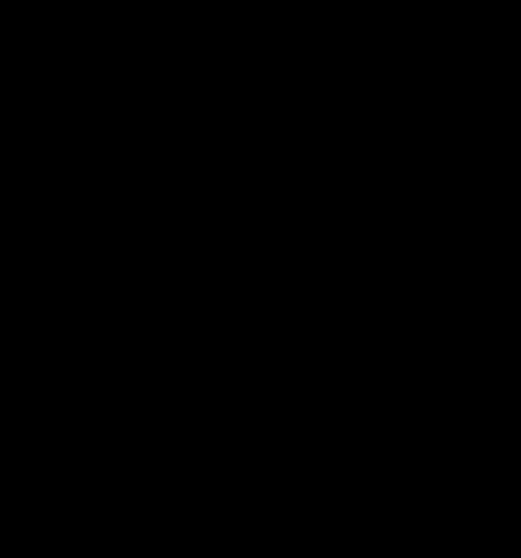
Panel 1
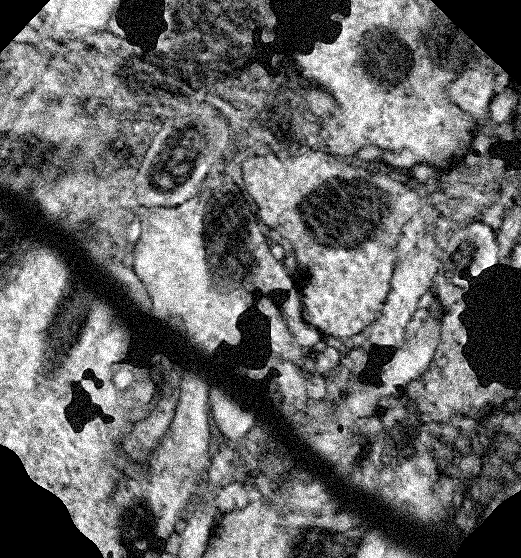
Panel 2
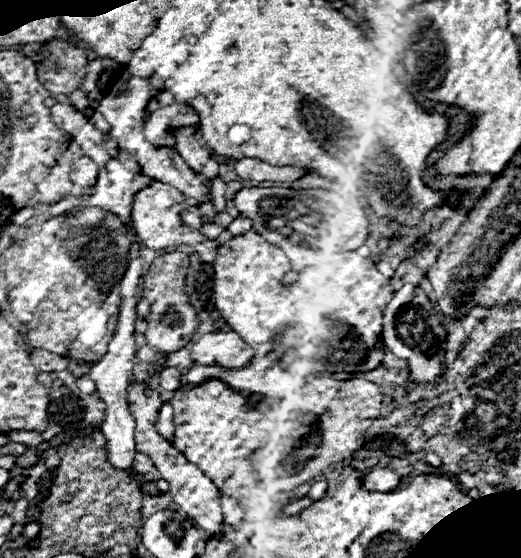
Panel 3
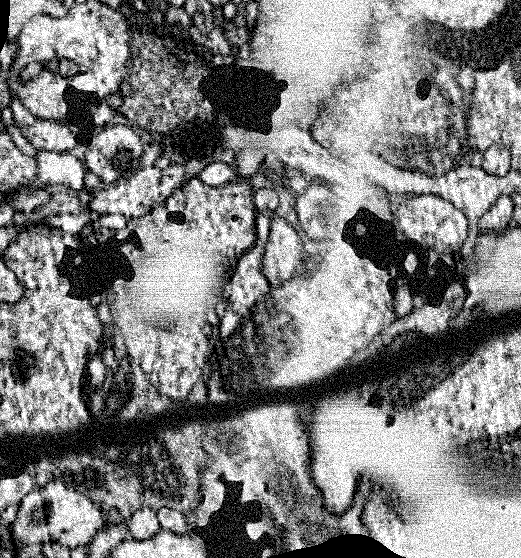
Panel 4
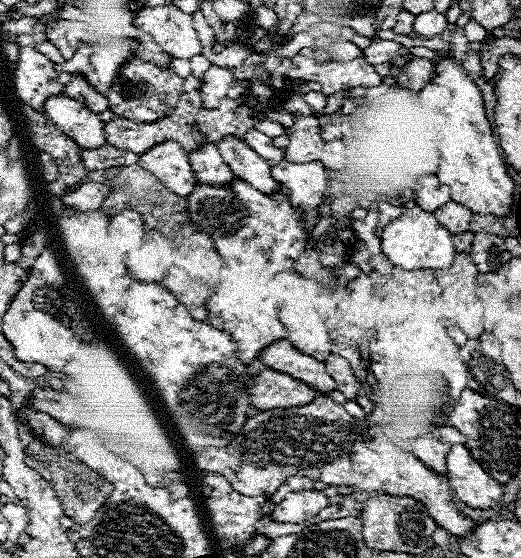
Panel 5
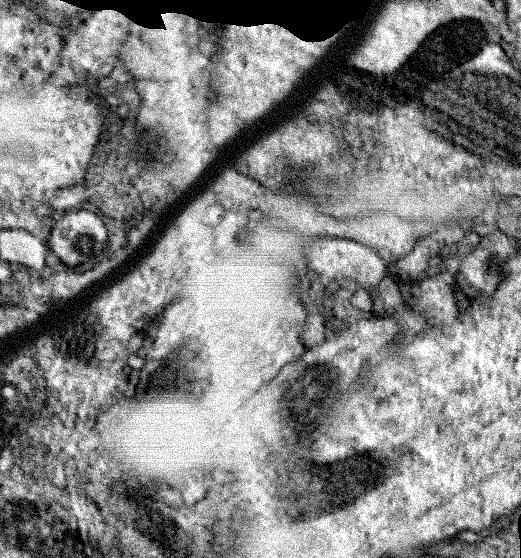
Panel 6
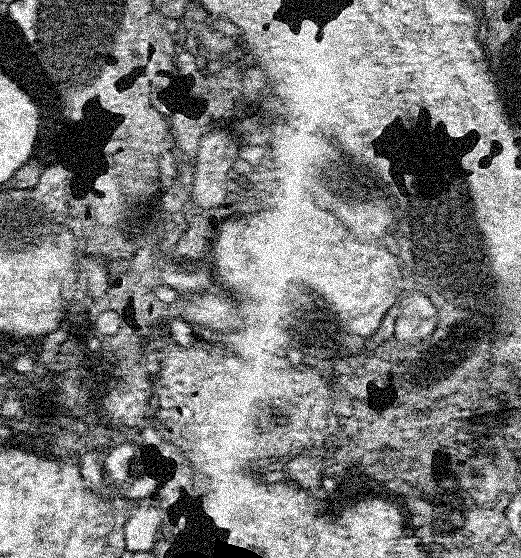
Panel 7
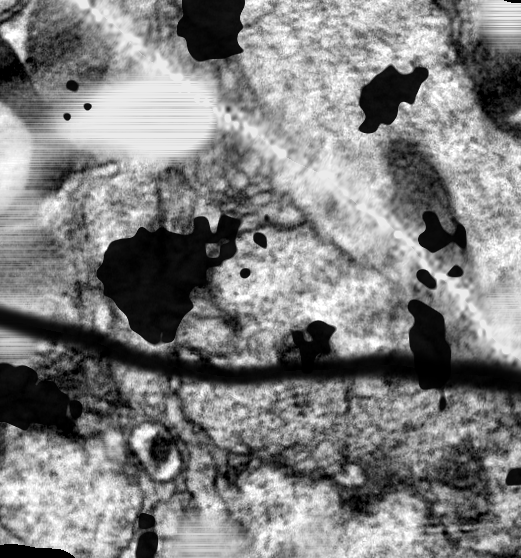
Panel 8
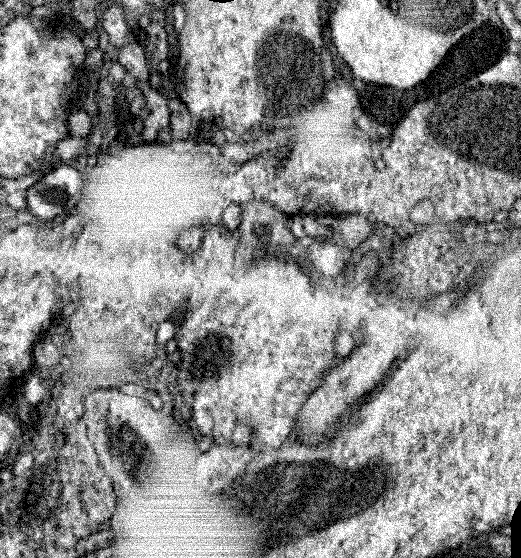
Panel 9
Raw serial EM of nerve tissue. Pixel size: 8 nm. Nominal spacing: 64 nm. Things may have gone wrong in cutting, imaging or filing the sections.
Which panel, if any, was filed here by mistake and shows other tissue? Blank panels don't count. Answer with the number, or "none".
5

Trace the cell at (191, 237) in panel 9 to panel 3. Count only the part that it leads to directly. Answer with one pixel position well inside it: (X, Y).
(170, 378)

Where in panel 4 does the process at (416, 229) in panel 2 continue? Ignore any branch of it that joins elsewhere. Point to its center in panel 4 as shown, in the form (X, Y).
(113, 221)

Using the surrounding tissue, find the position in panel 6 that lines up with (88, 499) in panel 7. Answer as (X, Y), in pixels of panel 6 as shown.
(49, 193)

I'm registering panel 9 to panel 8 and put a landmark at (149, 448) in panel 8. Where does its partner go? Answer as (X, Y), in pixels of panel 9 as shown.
(58, 186)

